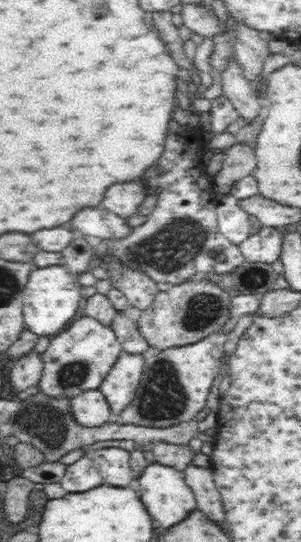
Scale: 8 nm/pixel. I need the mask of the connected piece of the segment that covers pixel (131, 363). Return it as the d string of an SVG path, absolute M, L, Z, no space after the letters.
M122 352L100 384L114 417L134 399L142 378L144 360L143 354Z

